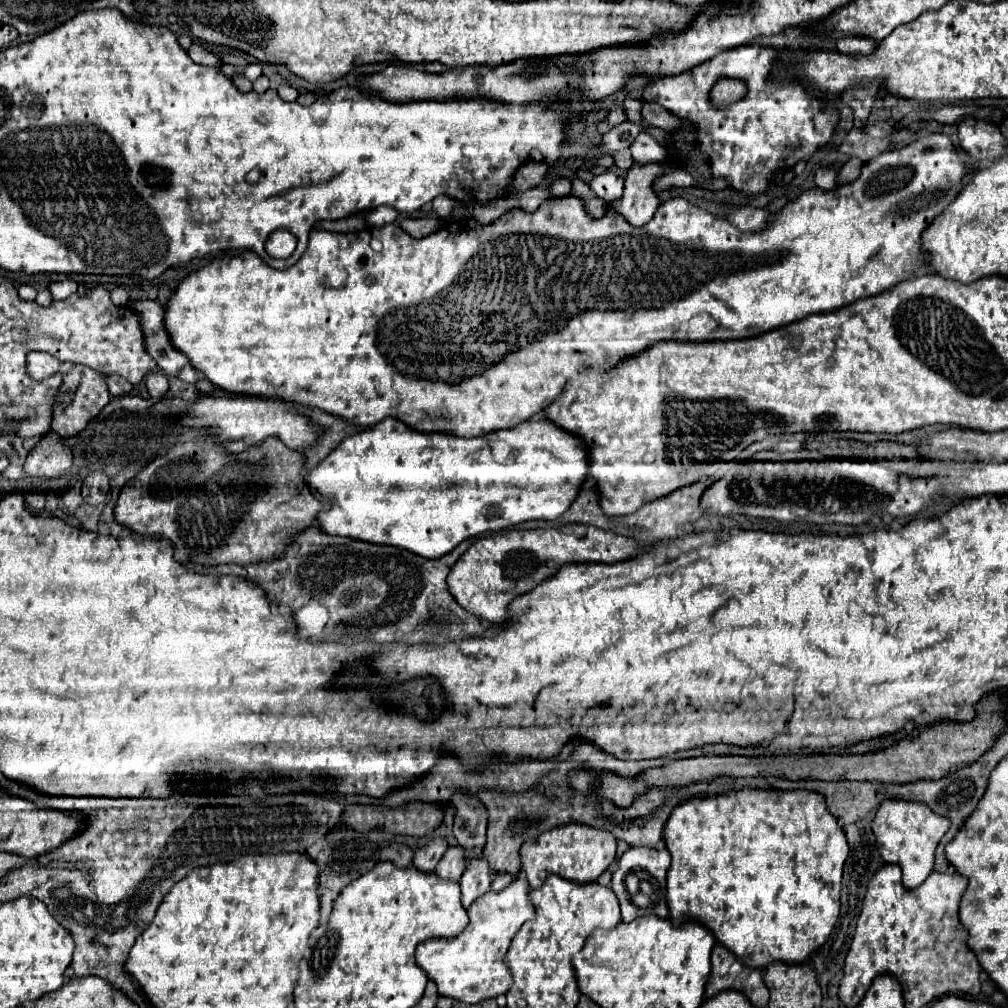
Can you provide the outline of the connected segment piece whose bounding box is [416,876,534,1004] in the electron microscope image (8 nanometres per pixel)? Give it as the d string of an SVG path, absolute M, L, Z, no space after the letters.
M518 876L502 892L486 892L470 906L470 922L456 938L426 940L416 948L416 964L436 982L438 996L454 998L464 1004L478 1004L508 992L512 976L506 968L506 952L512 938L526 920L534 916L528 900L528 882Z

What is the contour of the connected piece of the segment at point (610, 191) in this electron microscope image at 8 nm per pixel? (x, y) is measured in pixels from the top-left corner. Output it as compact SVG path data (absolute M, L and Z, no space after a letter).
M602 172L598 176L594 176L590 180L590 188L594 190L594 194L598 198L602 198L606 204L612 204L614 200L618 200L622 196L622 188L624 188L624 178L618 176L616 172Z

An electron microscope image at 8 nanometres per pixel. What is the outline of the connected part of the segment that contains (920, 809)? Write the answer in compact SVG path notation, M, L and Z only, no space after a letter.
M884 800L872 820L878 854L886 864L896 864L902 870L902 884L908 890L918 888L934 870L934 852L948 830L948 820L928 812L924 804L900 804L900 800Z

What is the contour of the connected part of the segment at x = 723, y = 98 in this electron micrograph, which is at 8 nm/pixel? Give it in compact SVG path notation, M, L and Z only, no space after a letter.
M720 80L716 88L712 88L712 102L714 104L732 104L744 96L744 84L738 80Z

